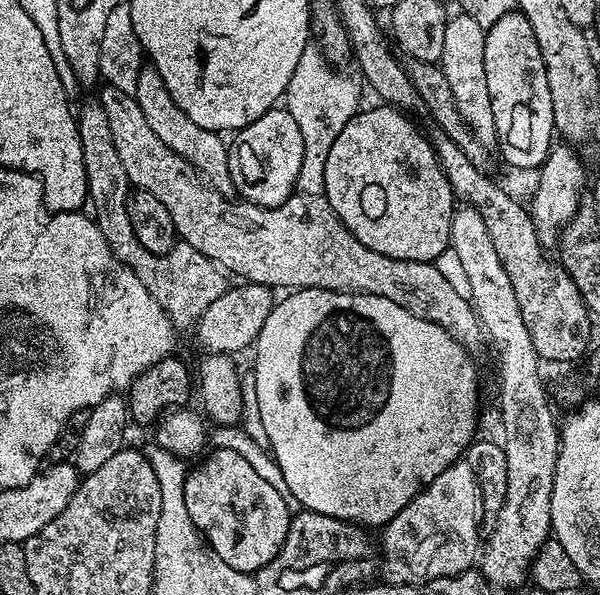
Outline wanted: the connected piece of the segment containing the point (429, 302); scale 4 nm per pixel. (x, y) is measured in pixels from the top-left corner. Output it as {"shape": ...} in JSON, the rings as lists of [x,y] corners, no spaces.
{"shape":[[[106,84],[103,87],[100,103],[104,114],[108,114],[108,127],[112,130],[112,142],[116,142],[116,151],[124,161],[124,170],[128,170],[128,178],[135,189],[156,194],[156,198],[168,210],[172,217],[177,239],[181,243],[200,250],[209,260],[213,260],[219,268],[227,273],[242,276],[243,281],[251,284],[263,284],[265,288],[279,290],[297,290],[299,288],[323,288],[333,292],[367,292],[380,298],[388,298],[396,302],[396,306],[404,306],[416,318],[424,318],[444,329],[450,337],[463,348],[477,354],[484,344],[482,324],[474,312],[474,305],[467,297],[456,294],[456,289],[440,274],[437,263],[412,262],[388,258],[388,254],[376,254],[376,250],[368,250],[364,242],[360,242],[340,222],[336,210],[326,201],[325,195],[304,196],[293,194],[278,208],[265,208],[262,205],[239,202],[234,198],[221,196],[203,177],[197,168],[193,168],[180,154],[168,150],[160,138],[156,138],[152,126],[148,126],[144,118],[144,110],[136,102],[134,96],[124,94],[124,90],[116,90],[116,86]]]}

